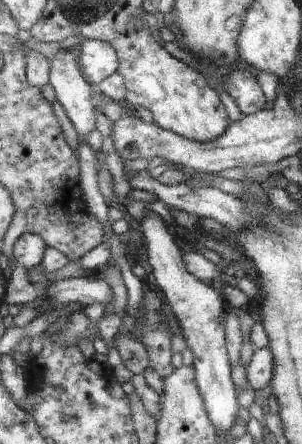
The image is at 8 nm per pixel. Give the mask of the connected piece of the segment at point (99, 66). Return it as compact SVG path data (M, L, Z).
M85 40L81 42L79 65L87 81L96 87L105 79L118 73L118 54L108 42Z

